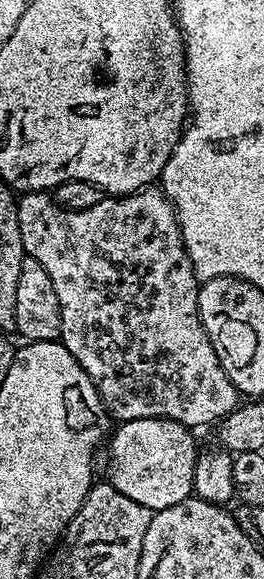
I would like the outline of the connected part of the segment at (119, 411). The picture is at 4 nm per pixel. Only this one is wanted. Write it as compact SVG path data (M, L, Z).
M149 186L138 192L131 192L129 196L103 198L89 209L64 208L48 192L26 192L16 202L18 227L21 230L22 246L26 255L34 258L34 262L39 262L42 270L50 274L50 282L54 282L54 294L58 294L58 306L62 314L59 343L64 344L66 350L70 350L70 354L78 362L78 366L86 370L86 374L98 390L101 402L108 410L109 417L116 419L117 416L117 421L120 422L138 418L162 418L185 424L189 430L196 430L199 424L215 425L230 415L238 407L238 393L230 382L226 370L222 370L218 354L200 321L198 314L200 284L180 233L181 227L176 220L176 209L163 191L155 192L156 190L155 187Z

